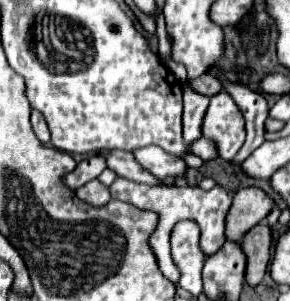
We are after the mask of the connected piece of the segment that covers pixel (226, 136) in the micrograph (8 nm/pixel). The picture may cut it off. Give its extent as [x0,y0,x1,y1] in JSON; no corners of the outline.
[203,90,245,162]

